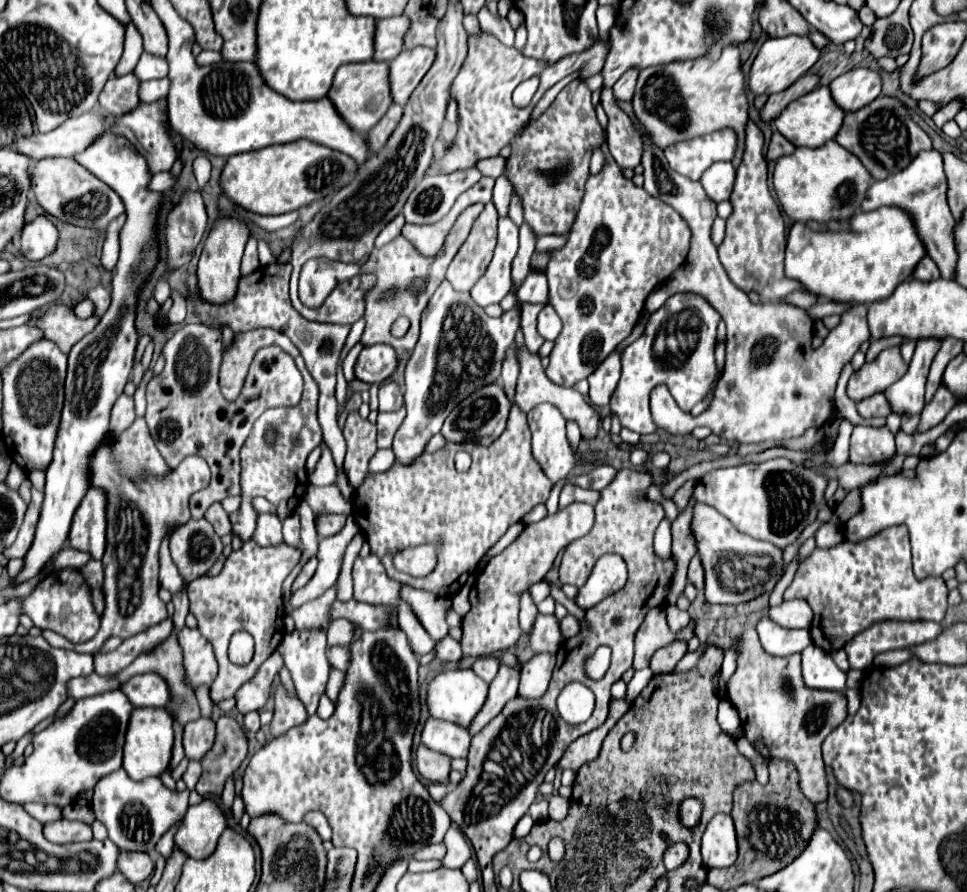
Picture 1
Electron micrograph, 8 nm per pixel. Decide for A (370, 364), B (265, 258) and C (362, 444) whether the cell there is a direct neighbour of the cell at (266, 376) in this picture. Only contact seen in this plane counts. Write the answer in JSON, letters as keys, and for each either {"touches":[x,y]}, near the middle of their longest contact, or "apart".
{"A":"apart","B":"apart","C":"apart"}

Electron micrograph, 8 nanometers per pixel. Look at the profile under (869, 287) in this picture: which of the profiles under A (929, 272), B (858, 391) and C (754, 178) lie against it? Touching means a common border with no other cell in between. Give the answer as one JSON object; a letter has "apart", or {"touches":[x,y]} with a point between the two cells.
{"A":{"touches":[917,265]},"B":"apart","C":{"touches":[784,268]}}

